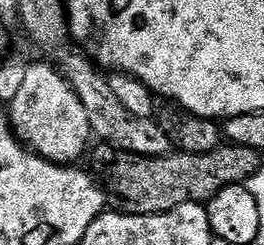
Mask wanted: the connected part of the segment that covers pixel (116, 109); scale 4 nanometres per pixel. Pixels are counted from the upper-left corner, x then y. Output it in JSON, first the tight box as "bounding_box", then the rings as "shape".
{"bounding_box":[60,53,173,155],"shape":[[[75,53],[65,56],[60,70],[72,85],[76,95],[87,110],[89,125],[93,135],[106,146],[118,151],[133,152],[135,155],[169,155],[173,151],[173,139],[162,126],[154,127],[151,123],[133,115],[124,103],[113,93],[110,85],[101,77],[102,72],[88,57]]]}

